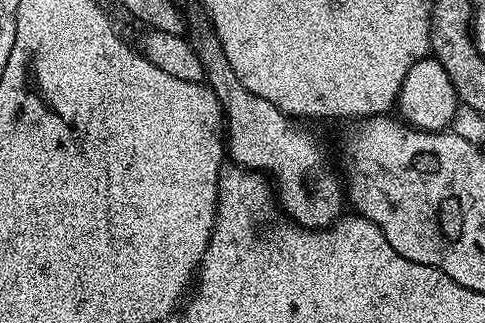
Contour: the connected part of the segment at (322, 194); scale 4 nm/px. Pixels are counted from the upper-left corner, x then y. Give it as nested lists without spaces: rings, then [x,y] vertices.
[[[199,18],[193,23],[191,20],[190,42],[204,66],[207,86],[216,94],[216,102],[224,111],[227,158],[237,167],[267,176],[274,184],[274,195],[283,214],[285,211],[291,222],[309,229],[331,227],[345,214],[346,187],[323,141],[308,128],[311,126],[290,121],[266,97],[258,97],[245,89],[234,69],[230,69],[230,61],[226,61],[226,53],[211,23],[207,18]]]

